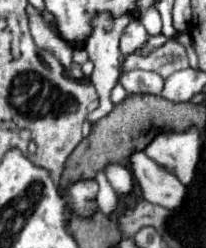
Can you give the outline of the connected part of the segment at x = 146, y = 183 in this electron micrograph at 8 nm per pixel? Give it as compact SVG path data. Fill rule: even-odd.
M133 153L131 171L143 191L143 197L149 203L157 203L165 209L177 209L183 203L185 187L181 185L181 181L175 175L161 169L147 155Z

